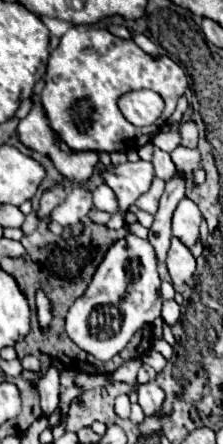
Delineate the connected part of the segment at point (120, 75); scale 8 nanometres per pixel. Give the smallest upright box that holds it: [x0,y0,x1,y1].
[41,26,187,152]

